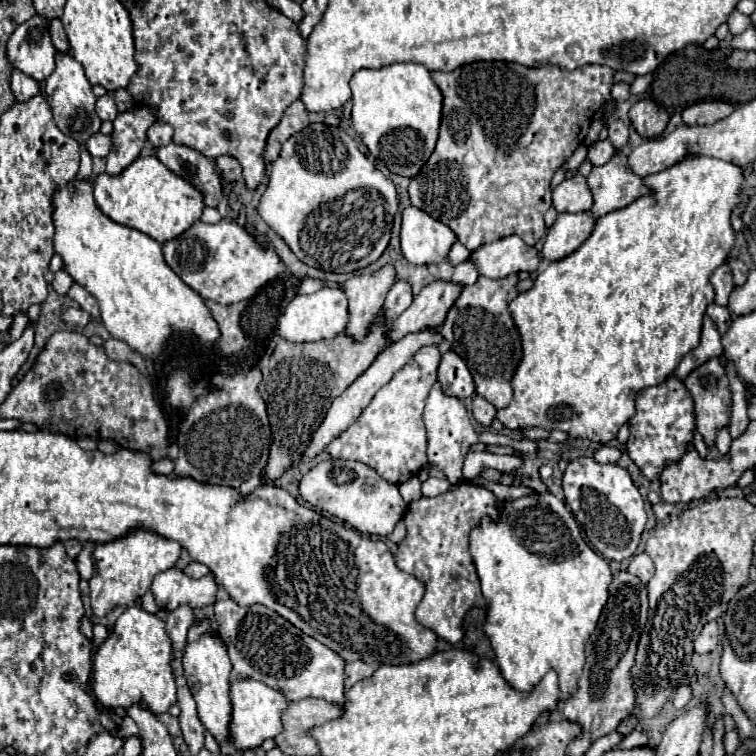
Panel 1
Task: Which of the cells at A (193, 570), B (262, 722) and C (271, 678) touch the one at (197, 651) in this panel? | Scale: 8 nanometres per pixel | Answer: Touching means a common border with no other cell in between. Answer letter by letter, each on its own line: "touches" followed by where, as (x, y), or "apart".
A: apart
B: touches (231, 715)
C: touches (229, 658)

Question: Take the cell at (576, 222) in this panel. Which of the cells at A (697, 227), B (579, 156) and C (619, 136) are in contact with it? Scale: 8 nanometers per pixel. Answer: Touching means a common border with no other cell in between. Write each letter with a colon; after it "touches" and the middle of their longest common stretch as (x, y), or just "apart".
A: touches (576, 249)
B: apart
C: apart

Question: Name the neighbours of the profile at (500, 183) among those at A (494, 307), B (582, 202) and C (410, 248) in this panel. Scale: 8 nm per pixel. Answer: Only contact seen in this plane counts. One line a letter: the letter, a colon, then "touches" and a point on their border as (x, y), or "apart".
A: apart
B: touches (551, 197)
C: touches (436, 219)

